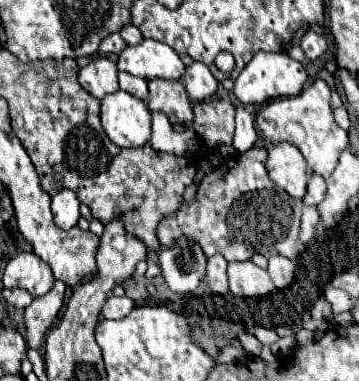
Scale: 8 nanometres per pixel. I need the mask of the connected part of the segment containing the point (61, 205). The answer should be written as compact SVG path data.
M60 190L52 198L52 214L54 214L54 222L62 230L74 228L80 218L80 202L76 194L72 190Z

